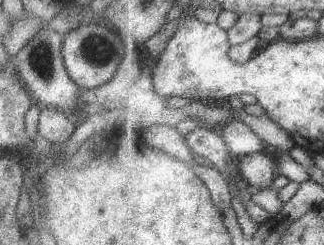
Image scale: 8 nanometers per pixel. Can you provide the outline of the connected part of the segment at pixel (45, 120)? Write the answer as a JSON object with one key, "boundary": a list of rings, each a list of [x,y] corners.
{"boundary":[[[41,107],[40,109],[37,126],[38,134],[52,145],[61,146],[70,138],[78,125],[78,121],[63,112],[56,112],[54,108]]]}

